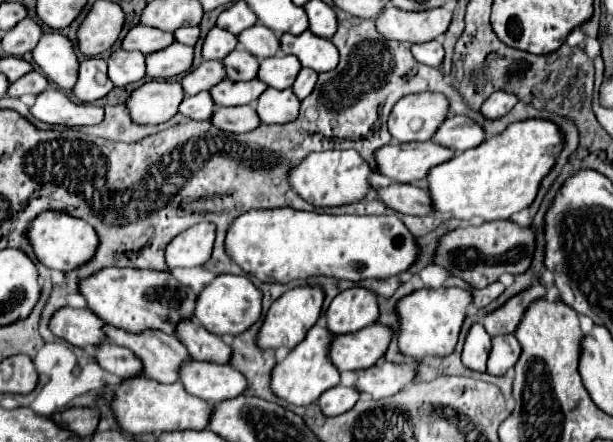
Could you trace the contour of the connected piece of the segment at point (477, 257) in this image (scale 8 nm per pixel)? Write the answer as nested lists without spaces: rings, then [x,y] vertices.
[[[489,221],[445,233],[437,243],[433,265],[447,269],[453,277],[461,277],[473,289],[483,289],[503,273],[523,273],[531,263],[533,249],[535,237],[529,227],[517,227],[509,221]]]

